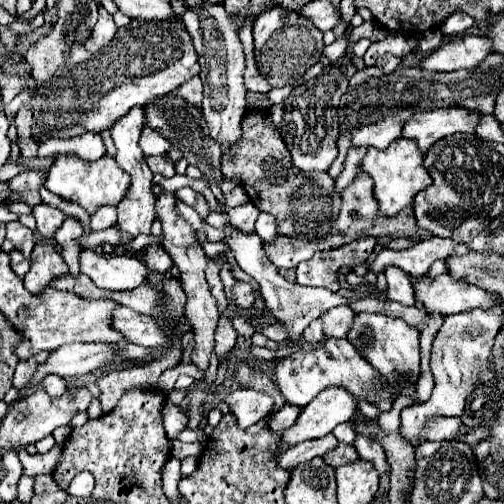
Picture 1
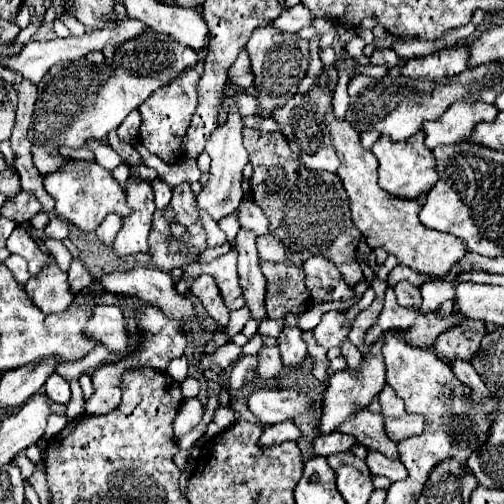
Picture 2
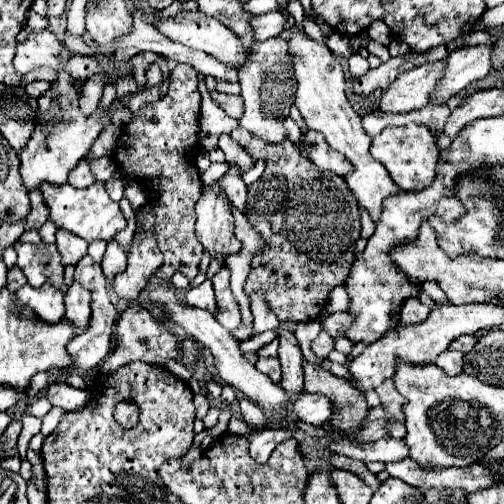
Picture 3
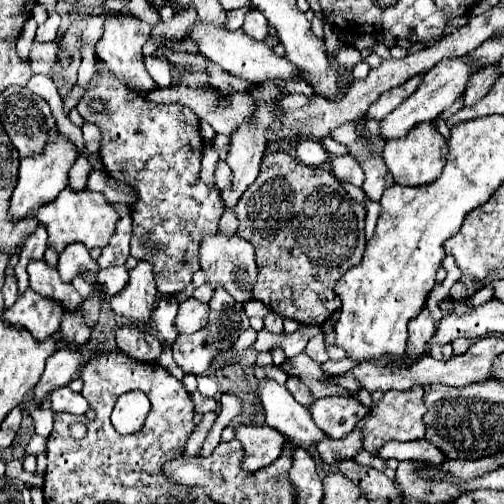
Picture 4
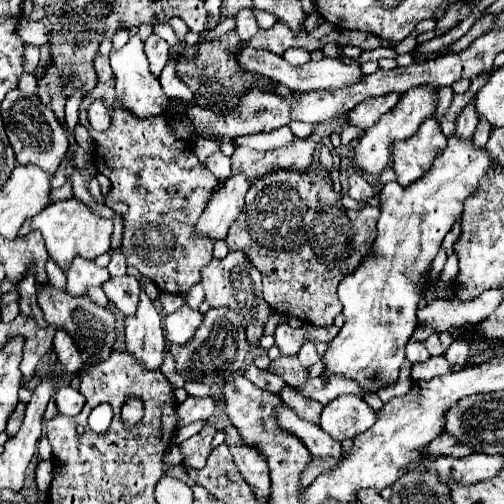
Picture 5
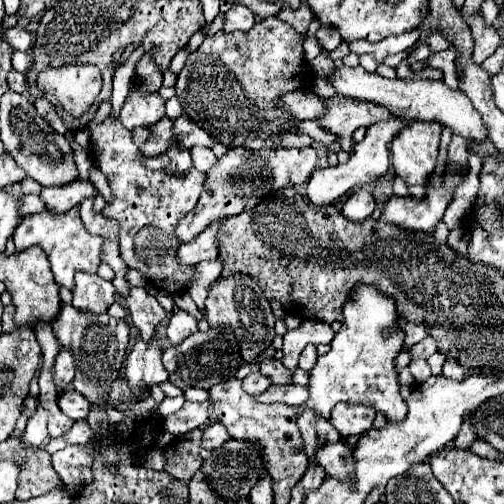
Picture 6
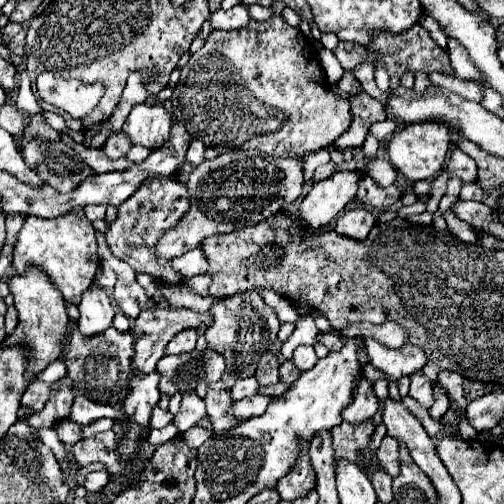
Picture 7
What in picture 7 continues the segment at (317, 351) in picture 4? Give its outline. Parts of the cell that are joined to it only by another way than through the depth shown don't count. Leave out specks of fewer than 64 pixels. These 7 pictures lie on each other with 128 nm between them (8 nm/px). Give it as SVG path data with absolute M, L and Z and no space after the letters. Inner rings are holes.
M298 346L298 348L294 350L294 356L292 356L292 362L294 362L294 366L296 366L300 372L310 370L310 368L316 364L316 360L318 360L318 356L316 356L316 352L314 352L312 346Z

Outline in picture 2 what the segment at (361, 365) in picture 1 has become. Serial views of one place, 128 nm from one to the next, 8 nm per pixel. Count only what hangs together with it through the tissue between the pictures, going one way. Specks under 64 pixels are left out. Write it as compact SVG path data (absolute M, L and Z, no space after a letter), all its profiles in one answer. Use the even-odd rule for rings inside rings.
M332 348L332 350L328 350L328 358L330 358L330 374L346 368L346 360L344 360L340 348Z

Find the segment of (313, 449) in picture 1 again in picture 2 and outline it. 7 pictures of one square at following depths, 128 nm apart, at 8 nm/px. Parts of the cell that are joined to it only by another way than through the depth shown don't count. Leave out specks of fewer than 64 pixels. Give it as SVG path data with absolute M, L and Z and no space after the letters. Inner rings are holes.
M338 430L330 432L330 434L322 434L314 440L314 450L318 456L330 456L330 454L336 454L336 452L348 452L352 450L354 446L358 446L356 438L348 436L348 434L342 434Z

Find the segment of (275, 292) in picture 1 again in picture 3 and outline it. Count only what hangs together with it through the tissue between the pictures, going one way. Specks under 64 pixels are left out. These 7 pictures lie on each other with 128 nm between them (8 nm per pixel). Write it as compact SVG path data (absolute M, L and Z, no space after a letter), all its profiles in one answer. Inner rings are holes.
M281 334L279 338L278 360L282 364L282 382L280 386L286 392L298 394L304 390L302 378L302 352L294 334Z

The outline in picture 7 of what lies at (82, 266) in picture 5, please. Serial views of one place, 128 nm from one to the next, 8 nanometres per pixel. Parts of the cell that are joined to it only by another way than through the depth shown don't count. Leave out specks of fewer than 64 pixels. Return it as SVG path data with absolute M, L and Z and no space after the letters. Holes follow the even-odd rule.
M88 288L88 292L84 292L82 296L78 310L80 310L78 332L84 338L102 334L106 328L112 326L112 318L116 314L110 296L104 288Z

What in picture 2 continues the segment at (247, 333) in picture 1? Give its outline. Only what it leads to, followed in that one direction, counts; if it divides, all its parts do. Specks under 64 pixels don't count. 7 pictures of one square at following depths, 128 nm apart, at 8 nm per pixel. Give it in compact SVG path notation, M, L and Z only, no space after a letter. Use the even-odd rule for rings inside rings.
M256 333L249 338L247 344L242 347L242 352L244 355L257 355L262 346L262 338L260 334Z

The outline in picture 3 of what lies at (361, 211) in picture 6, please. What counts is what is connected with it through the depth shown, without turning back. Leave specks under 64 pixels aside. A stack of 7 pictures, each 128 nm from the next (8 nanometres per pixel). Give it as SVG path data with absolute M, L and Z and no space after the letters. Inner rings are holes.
M306 132L302 134L302 142L300 148L308 154L308 158L320 168L320 170L328 170L336 176L348 176L352 172L352 164L336 150L332 150L328 146L328 142L324 140L324 136L320 136L318 132Z

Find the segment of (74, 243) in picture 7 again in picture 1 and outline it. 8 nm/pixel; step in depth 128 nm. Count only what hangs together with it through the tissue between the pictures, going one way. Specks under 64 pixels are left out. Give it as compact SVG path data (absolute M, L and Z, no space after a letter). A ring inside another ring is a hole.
M60 154L54 166L48 170L46 188L62 200L80 204L88 214L94 214L100 206L118 206L128 192L128 174L116 164L114 158L104 156L100 160L87 161L74 154Z

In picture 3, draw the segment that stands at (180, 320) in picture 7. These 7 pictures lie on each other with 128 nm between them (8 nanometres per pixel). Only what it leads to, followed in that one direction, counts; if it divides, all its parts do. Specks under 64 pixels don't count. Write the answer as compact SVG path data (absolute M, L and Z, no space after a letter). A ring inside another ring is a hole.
M112 240L108 242L108 250L104 254L104 260L102 260L102 272L106 278L114 278L116 274L124 272L126 268L126 254L120 250L118 242Z

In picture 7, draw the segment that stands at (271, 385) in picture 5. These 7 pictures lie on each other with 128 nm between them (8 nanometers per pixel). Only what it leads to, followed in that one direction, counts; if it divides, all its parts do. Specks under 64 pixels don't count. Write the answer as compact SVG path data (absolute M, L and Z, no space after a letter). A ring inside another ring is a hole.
M244 378L244 380L238 380L232 390L230 390L230 398L232 400L242 400L242 398L248 398L252 394L256 394L258 390L258 382L256 378Z

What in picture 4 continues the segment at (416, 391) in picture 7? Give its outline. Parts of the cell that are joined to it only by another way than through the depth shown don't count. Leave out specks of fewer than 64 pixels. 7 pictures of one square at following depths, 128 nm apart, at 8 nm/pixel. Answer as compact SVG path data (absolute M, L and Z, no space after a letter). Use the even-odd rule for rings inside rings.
M424 308L420 312L420 316L416 316L416 320L410 320L408 324L410 336L408 336L408 346L406 346L406 354L410 360L418 360L424 354L424 346L426 342L434 336L436 328L434 328L434 320L430 316L430 310Z

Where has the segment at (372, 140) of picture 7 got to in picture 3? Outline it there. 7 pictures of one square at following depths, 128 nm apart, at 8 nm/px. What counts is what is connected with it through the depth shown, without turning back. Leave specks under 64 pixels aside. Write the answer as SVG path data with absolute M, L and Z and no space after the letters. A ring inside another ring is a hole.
M464 46L448 54L444 76L430 94L430 104L446 104L450 96L490 74L490 46Z

